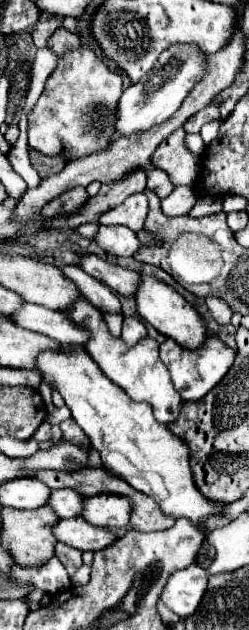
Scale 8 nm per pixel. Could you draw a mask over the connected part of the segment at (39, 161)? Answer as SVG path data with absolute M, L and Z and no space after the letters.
M30 149L30 161L34 163L34 167L38 169L38 173L40 173L42 177L54 175L54 173L62 171L64 165L66 165L66 163L62 161L62 157L46 157L46 155L42 155L42 153L34 151L34 149Z

